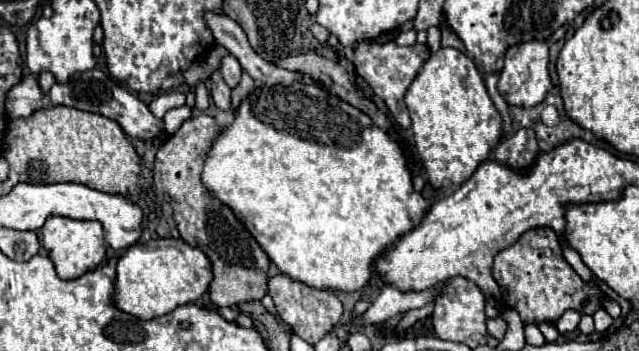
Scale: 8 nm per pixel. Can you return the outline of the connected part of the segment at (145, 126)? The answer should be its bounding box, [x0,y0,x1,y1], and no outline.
[48,68,164,138]

